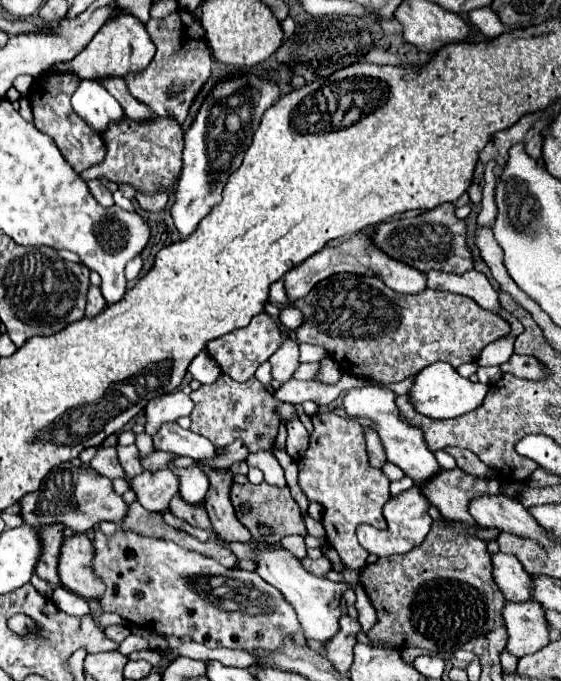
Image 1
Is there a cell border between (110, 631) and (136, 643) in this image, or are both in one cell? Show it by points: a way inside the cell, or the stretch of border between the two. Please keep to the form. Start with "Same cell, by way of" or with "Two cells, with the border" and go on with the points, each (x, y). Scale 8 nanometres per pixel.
Two cells, with the border (118, 645), (121, 642), (123, 642), (123, 640), (125, 640), (127, 636), (130, 636), (132, 634)

